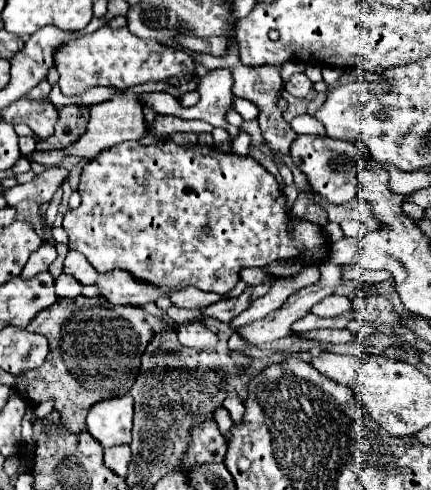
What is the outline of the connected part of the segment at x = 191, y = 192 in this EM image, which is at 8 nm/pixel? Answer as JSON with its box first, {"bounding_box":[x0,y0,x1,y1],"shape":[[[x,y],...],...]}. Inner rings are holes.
{"bounding_box":[63,141,329,295],"shape":[[[137,141],[115,145],[113,149],[101,153],[99,157],[95,157],[93,161],[89,161],[85,165],[85,169],[81,173],[81,183],[79,183],[79,195],[81,195],[81,205],[77,209],[69,209],[63,219],[63,229],[69,235],[69,249],[75,249],[81,255],[85,255],[85,259],[93,265],[93,269],[97,273],[109,273],[115,269],[123,269],[137,281],[155,285],[163,291],[181,291],[185,287],[197,287],[201,291],[225,295],[227,291],[231,291],[237,285],[239,271],[243,267],[265,267],[273,261],[299,261],[301,265],[329,261],[329,255],[325,255],[323,259],[315,259],[315,251],[319,247],[329,245],[329,241],[323,233],[323,227],[319,227],[317,223],[305,221],[305,219],[291,219],[291,213],[287,211],[287,197],[285,197],[285,193],[281,195],[281,187],[279,187],[277,179],[263,165],[259,165],[251,155],[223,153],[215,145],[201,145],[201,143],[177,145],[173,141],[163,141],[163,143],[149,145],[149,147],[143,147]]]}

